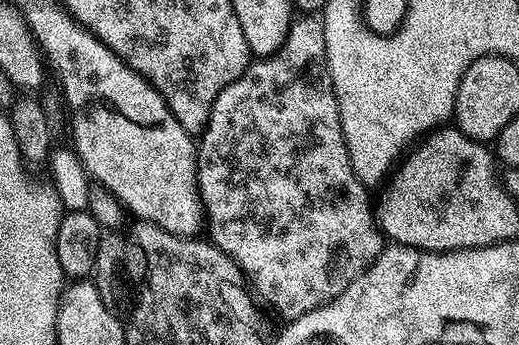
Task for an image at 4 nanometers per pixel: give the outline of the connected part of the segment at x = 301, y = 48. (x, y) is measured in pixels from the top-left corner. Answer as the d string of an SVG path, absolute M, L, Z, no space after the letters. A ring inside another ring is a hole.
M299 16L294 19L287 33L285 44L276 52L266 56L259 56L248 65L247 71L233 84L229 84L217 96L207 121L197 142L197 173L199 175L199 199L203 201L205 215L205 230L210 241L214 242L221 252L225 252L239 266L246 285L253 291L254 297L264 307L272 306L283 320L294 320L313 312L318 306L326 306L357 276L361 276L377 260L377 256L384 248L385 239L376 223L373 213L372 199L367 199L368 187L353 172L353 164L349 160L349 152L345 144L345 136L341 128L341 116L337 96L333 88L331 73L327 67L327 53L325 52L325 28L323 19L319 16Z

